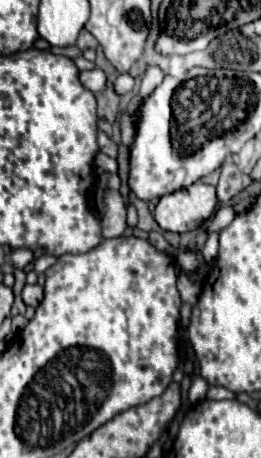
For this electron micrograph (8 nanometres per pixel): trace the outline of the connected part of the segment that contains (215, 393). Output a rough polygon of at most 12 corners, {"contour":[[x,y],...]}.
{"contour":[[209,386],[209,400],[231,400],[235,394],[223,386]]}

